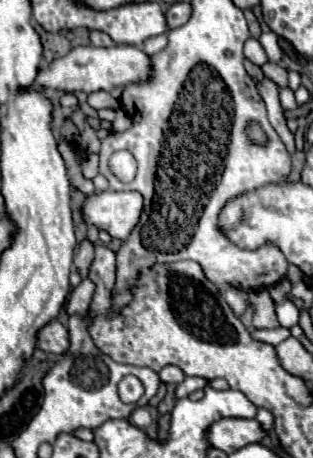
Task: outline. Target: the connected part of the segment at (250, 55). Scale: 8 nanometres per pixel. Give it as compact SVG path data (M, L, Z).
M248 39L244 43L244 57L250 59L254 65L264 65L268 61L268 55L264 53L262 45L256 39Z

